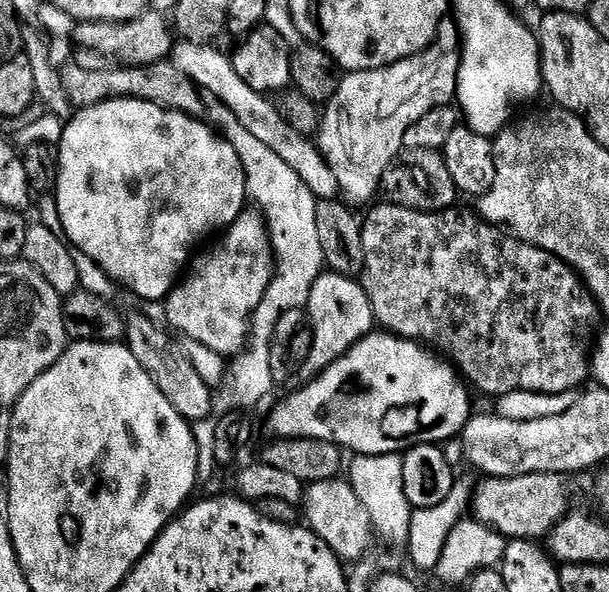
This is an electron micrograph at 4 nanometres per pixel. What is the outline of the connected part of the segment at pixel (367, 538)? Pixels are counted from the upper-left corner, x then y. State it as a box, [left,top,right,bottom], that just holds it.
[301,477,377,564]

